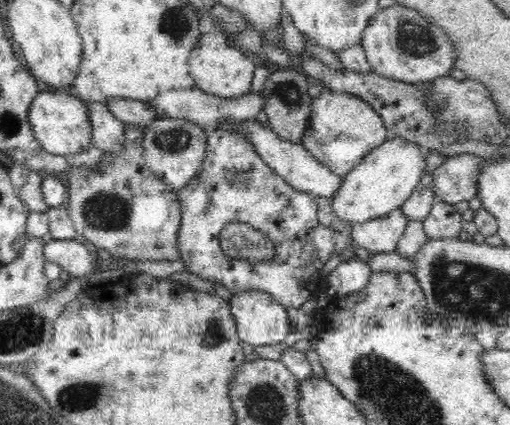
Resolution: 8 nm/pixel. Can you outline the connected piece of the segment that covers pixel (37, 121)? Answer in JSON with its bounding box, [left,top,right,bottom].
[29,92,94,156]

